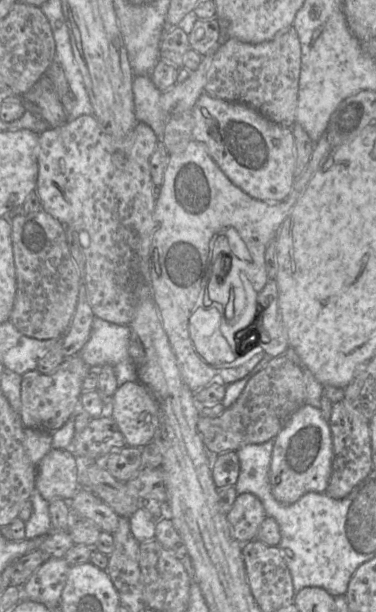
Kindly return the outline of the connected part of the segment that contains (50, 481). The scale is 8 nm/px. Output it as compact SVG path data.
M52 448L36 466L35 489L48 502L72 500L81 489L79 460L66 449Z

